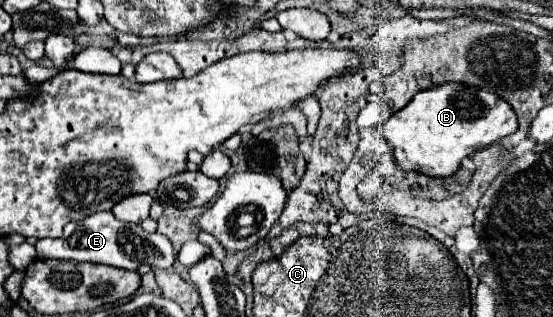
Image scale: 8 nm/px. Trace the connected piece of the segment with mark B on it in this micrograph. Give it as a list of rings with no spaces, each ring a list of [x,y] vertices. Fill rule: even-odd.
[[[442,84],[416,94],[400,112],[384,124],[384,136],[402,172],[418,172],[432,178],[452,176],[466,156],[516,132],[516,114],[508,102],[492,92],[464,84]]]

